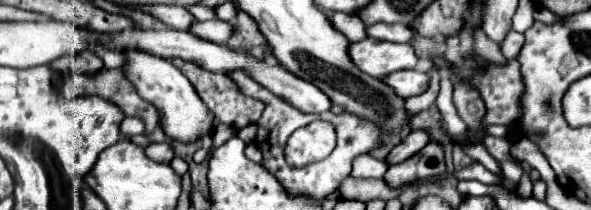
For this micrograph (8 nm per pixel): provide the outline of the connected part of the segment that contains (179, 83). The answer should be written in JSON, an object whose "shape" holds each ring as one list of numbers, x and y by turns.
{"shape":[[126,52,126,56,128,56,128,64,124,68,126,78,136,86,138,94,144,100,152,102,158,108,160,126,168,138,178,140,182,144,192,144,214,128,214,116,196,94,190,80,186,80,186,76,170,60,144,52]]}

